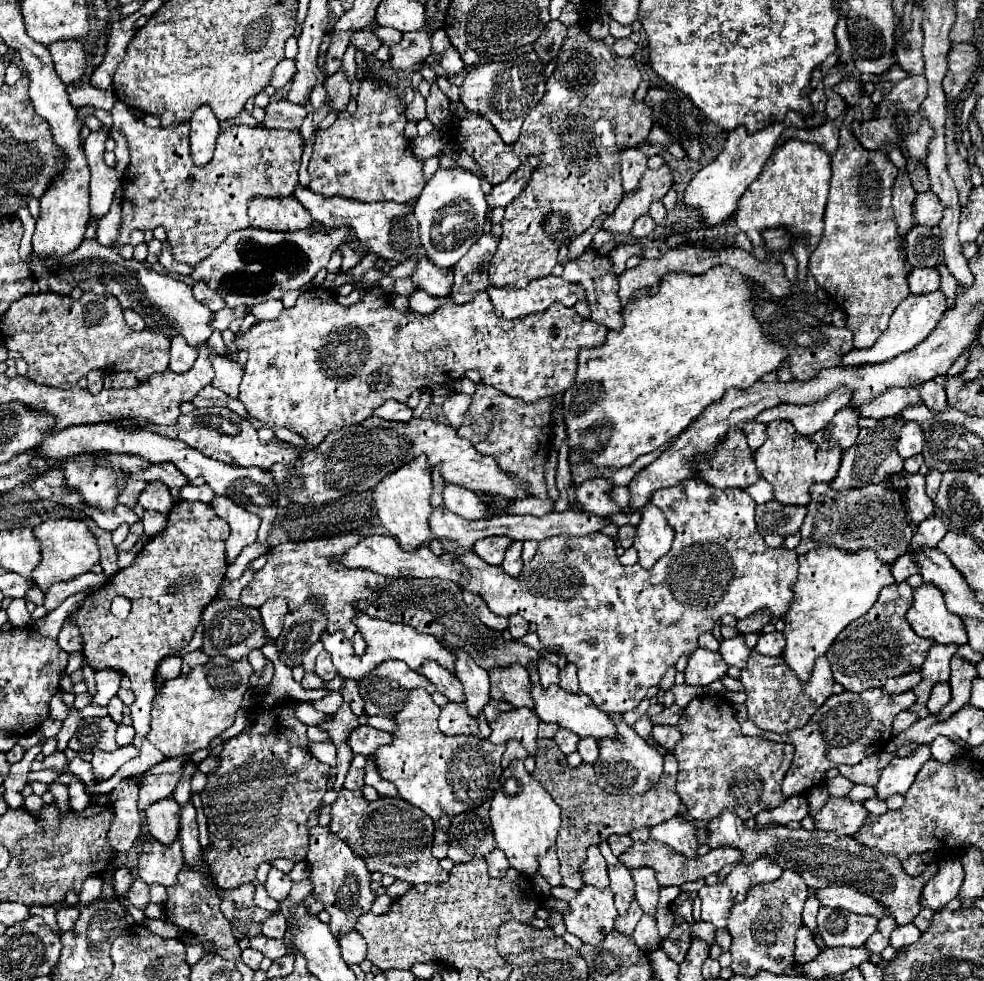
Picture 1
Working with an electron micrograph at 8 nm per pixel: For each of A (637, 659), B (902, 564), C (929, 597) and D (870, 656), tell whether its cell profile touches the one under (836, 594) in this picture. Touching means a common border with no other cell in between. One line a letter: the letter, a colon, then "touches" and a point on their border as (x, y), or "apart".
A: touches (791, 587)
B: touches (892, 573)
C: apart
D: touches (860, 617)

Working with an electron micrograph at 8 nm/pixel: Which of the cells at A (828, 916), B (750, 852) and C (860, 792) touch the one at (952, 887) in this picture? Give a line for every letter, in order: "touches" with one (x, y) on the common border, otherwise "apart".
A: apart
B: touches (925, 884)
C: apart

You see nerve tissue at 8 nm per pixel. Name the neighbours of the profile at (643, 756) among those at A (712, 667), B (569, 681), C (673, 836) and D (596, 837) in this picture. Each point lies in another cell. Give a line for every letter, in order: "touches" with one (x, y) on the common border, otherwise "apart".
A: apart
B: apart
C: apart
D: touches (626, 793)

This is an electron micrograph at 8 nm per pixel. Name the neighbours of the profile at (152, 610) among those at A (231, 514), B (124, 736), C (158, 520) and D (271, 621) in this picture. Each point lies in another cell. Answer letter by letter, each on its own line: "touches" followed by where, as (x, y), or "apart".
A: touches (227, 525)
B: touches (134, 732)
C: touches (161, 530)
D: apart

